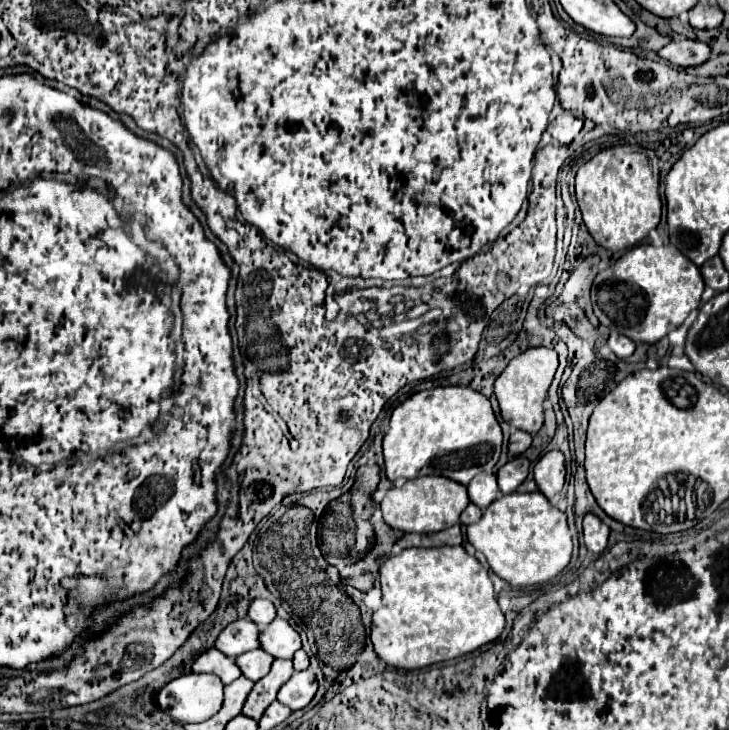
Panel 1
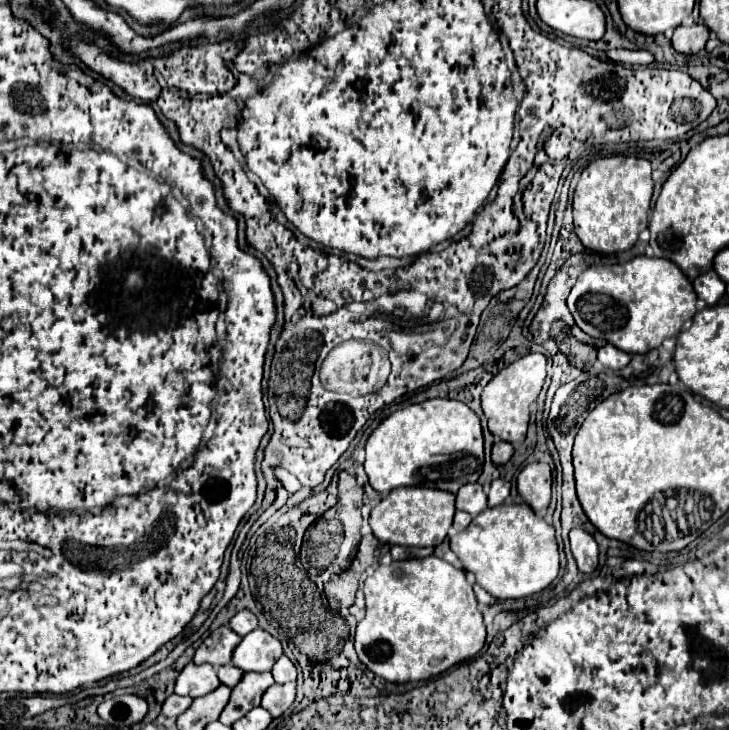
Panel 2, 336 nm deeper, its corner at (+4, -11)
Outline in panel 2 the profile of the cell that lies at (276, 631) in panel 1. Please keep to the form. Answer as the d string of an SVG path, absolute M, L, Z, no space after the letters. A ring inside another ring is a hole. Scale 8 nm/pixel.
M256 628L246 634L238 648L234 648L232 664L244 672L270 672L274 662L282 656L280 642L266 630Z

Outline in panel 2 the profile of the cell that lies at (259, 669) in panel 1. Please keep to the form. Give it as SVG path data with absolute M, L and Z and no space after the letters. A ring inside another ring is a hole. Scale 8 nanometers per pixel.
M228 664L228 666L222 666L222 668L218 670L218 680L220 680L222 684L226 684L226 686L234 688L234 686L240 682L242 674L244 674L244 672L242 672L240 668L236 668L236 666Z

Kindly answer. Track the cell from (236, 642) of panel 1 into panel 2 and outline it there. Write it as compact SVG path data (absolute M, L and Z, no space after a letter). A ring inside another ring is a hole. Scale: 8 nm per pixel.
M220 626L198 646L194 654L194 664L212 664L214 668L230 664L232 652L240 640L242 638L234 630L230 630L230 626Z

